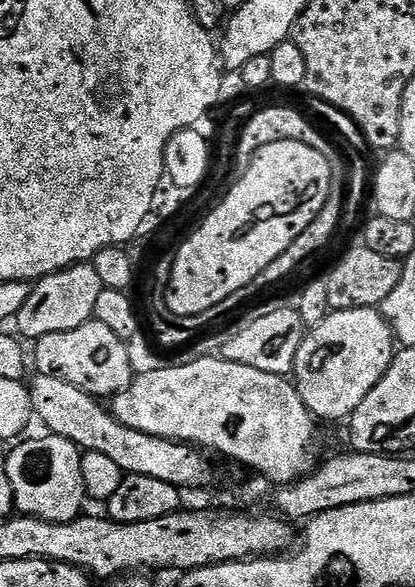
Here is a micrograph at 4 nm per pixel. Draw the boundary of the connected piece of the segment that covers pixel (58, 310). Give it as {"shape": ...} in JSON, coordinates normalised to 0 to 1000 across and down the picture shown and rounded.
{"shape":[[[217,448],[176,451],[161,458],[147,458],[140,465],[104,472],[75,491],[67,516],[58,516],[58,523],[48,523],[39,542],[46,560],[41,566],[65,583],[72,579],[72,584],[87,584],[106,571],[173,564],[183,557],[212,550],[227,540],[231,509],[241,509],[246,492],[241,468],[231,468],[227,453]]]}

